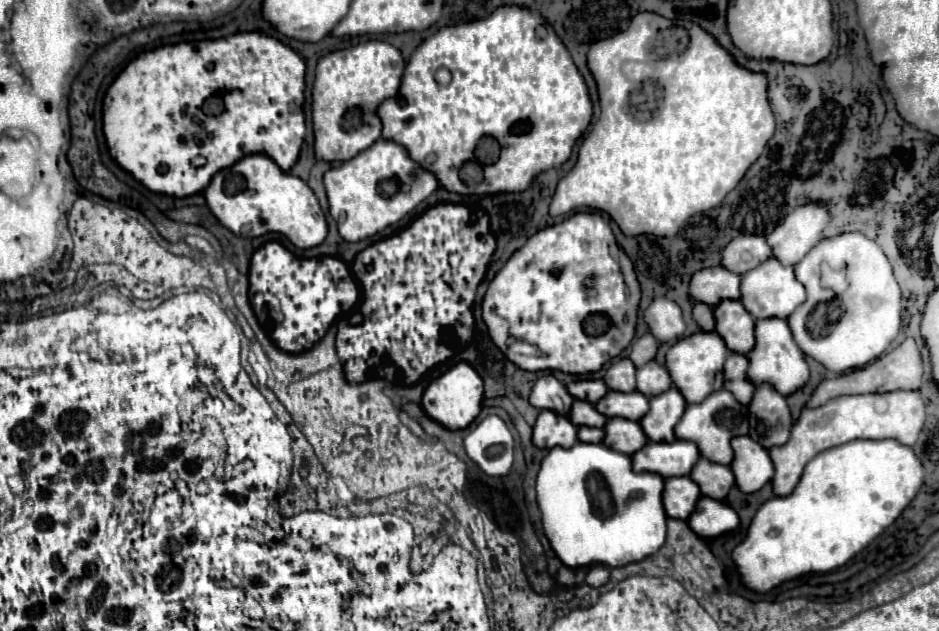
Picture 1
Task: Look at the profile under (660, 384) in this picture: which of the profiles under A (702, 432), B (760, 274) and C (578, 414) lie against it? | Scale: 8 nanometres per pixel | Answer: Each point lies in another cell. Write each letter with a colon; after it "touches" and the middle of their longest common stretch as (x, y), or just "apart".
A: apart
B: apart
C: apart

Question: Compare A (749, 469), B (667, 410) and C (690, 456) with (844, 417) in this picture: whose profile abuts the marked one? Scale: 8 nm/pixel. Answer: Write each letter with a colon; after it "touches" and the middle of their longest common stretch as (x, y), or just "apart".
A: touches (773, 465)
B: apart
C: apart

